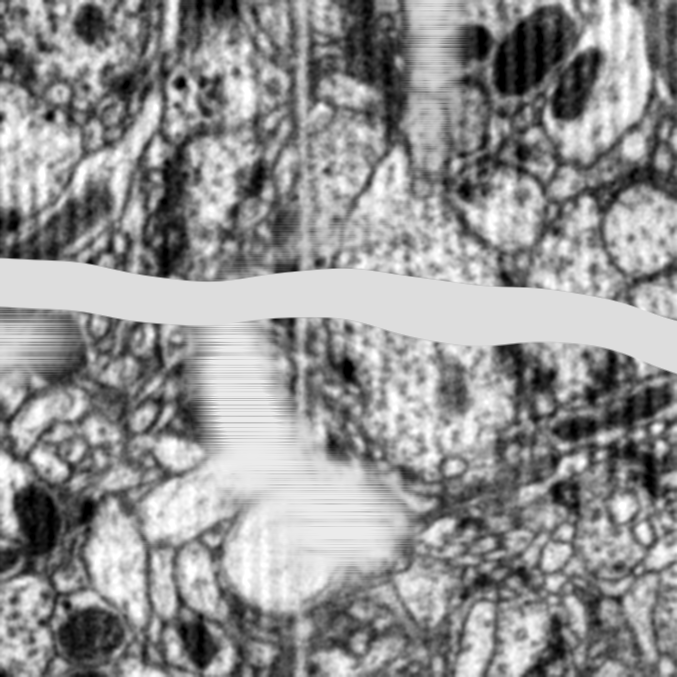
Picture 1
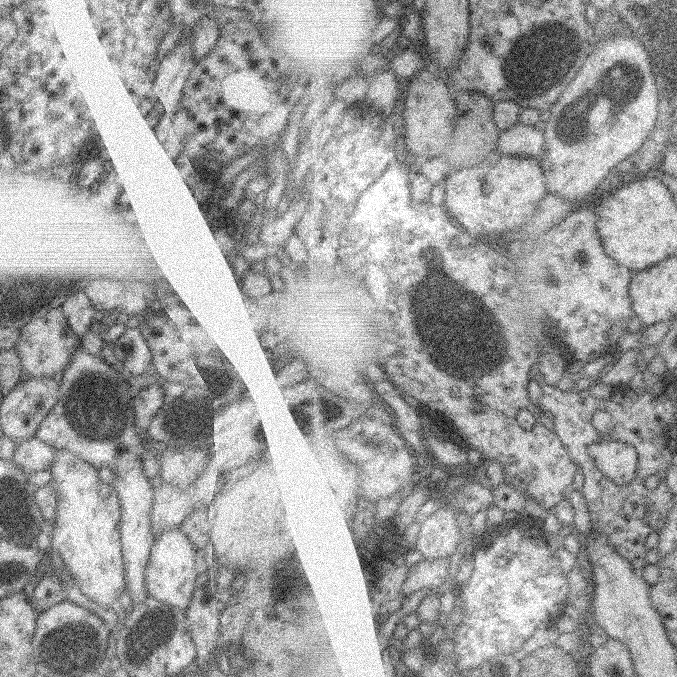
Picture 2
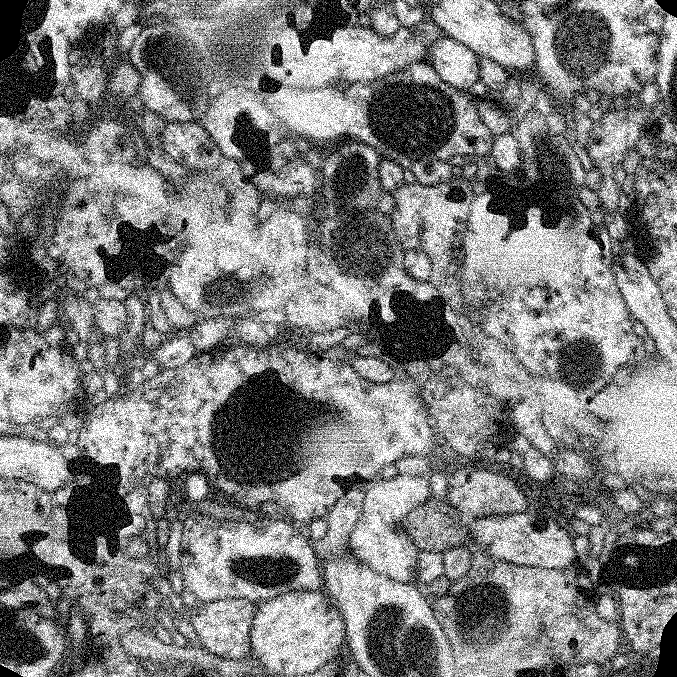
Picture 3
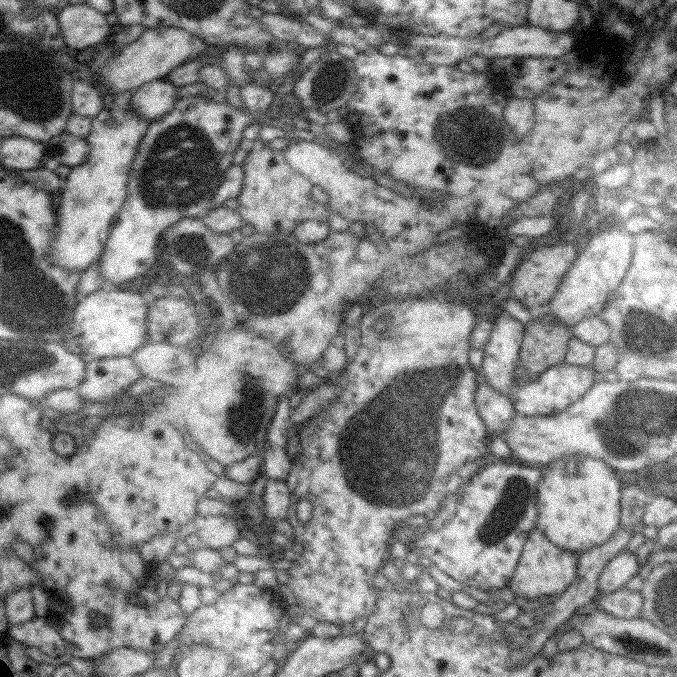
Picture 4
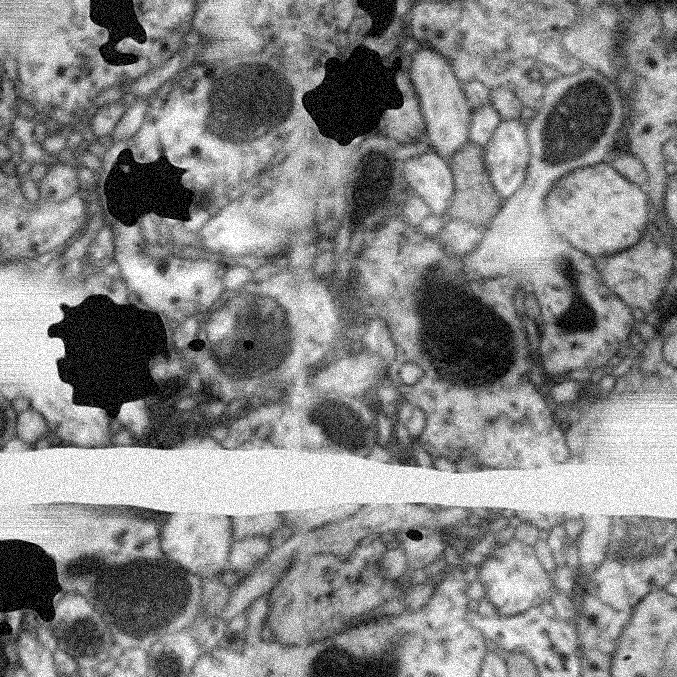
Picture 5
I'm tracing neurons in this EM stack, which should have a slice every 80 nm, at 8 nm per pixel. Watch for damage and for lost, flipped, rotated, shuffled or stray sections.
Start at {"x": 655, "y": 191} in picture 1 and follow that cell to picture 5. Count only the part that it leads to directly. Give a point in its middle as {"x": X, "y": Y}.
{"x": 600, "y": 212}

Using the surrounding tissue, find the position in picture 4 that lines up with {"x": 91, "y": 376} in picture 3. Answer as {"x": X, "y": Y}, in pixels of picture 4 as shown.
{"x": 258, "y": 576}

